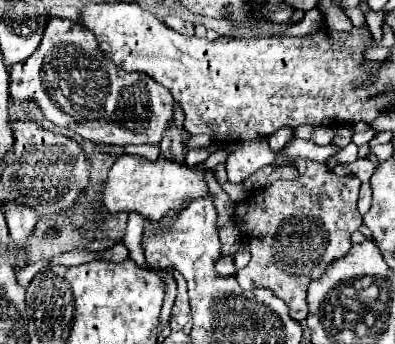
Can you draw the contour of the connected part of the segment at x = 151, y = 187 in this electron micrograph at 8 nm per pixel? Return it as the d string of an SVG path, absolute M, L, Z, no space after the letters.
M119 156L115 164L109 168L107 182L101 186L101 212L119 214L119 212L135 212L145 220L161 220L169 210L181 210L191 204L191 200L209 196L209 188L205 184L203 168L189 168L185 164L177 164L165 158L149 162L139 156Z

